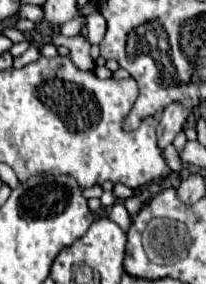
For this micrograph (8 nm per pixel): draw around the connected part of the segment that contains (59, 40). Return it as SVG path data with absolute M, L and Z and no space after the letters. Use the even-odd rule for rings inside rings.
M52 33L51 35L51 41L54 41L53 45L56 47L65 46L71 51L71 61L75 63L77 69L81 69L81 71L93 71L95 63L93 63L93 59L89 55L89 41L83 39L81 35L71 37L71 39L68 38L61 33Z

